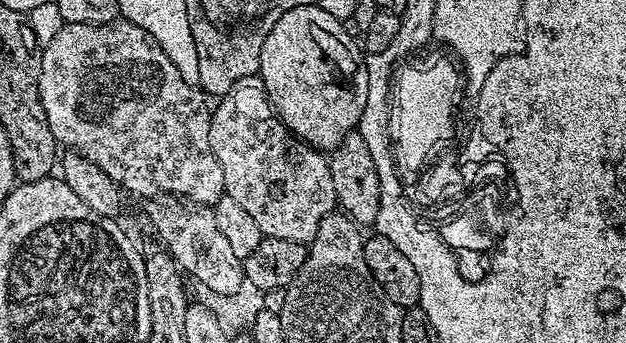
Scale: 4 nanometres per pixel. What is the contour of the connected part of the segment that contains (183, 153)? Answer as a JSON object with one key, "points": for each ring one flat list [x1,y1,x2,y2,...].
{"points":[[117,18,113,23,103,25,75,25,74,23,64,24,52,38,51,43,40,48,42,64,39,70,39,101,47,115,47,122,51,127,51,133,57,139,62,148,70,152,82,155,87,161,99,165,107,177,111,177,118,187,126,192,134,191,137,195,146,197,178,196,192,201,198,205,212,205,221,200,225,194,223,185,223,169,219,169,219,161,215,161,215,153,211,149,211,137,209,136,209,116,211,114,210,104,206,96,194,84,183,81,179,69,171,65,171,57,159,49,159,45,139,25,123,18]]}

